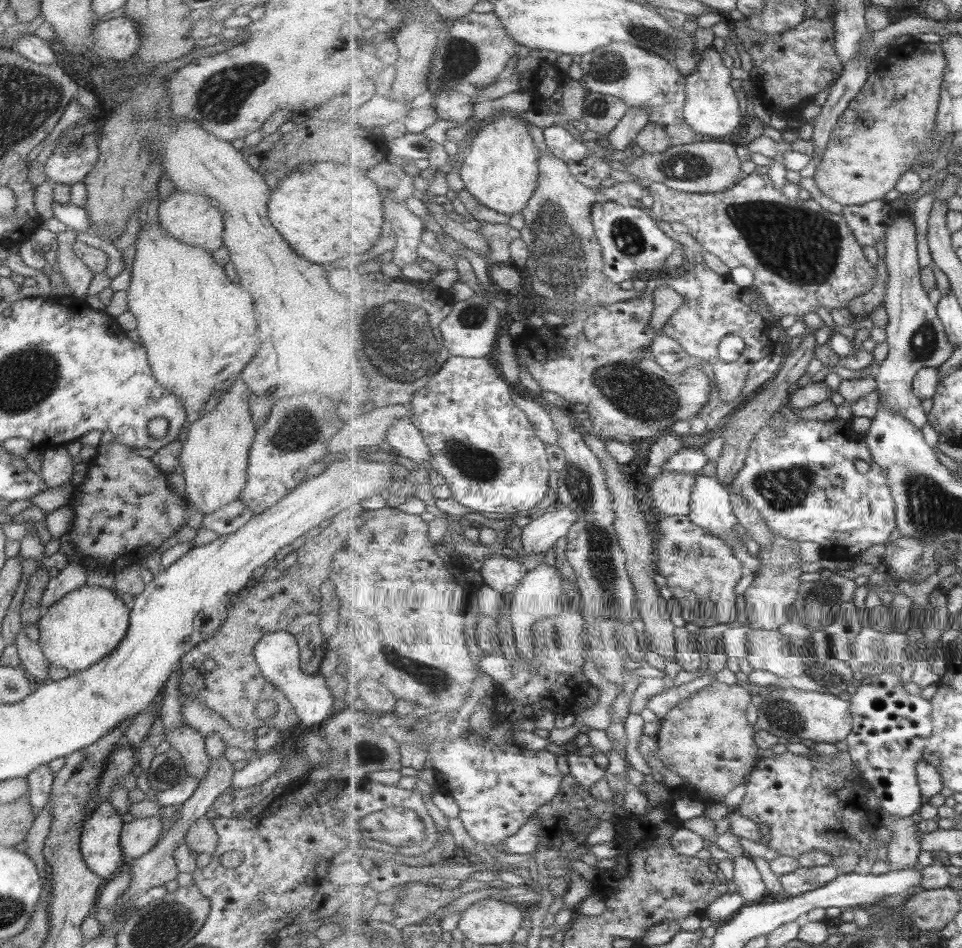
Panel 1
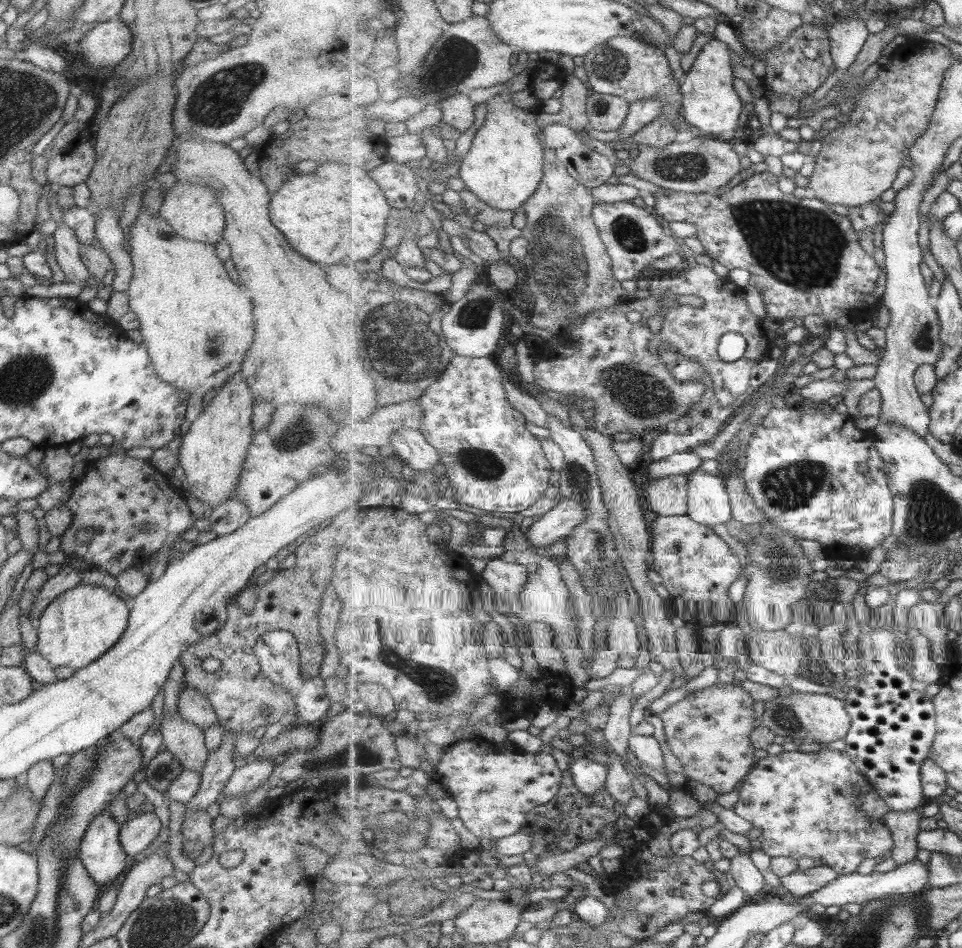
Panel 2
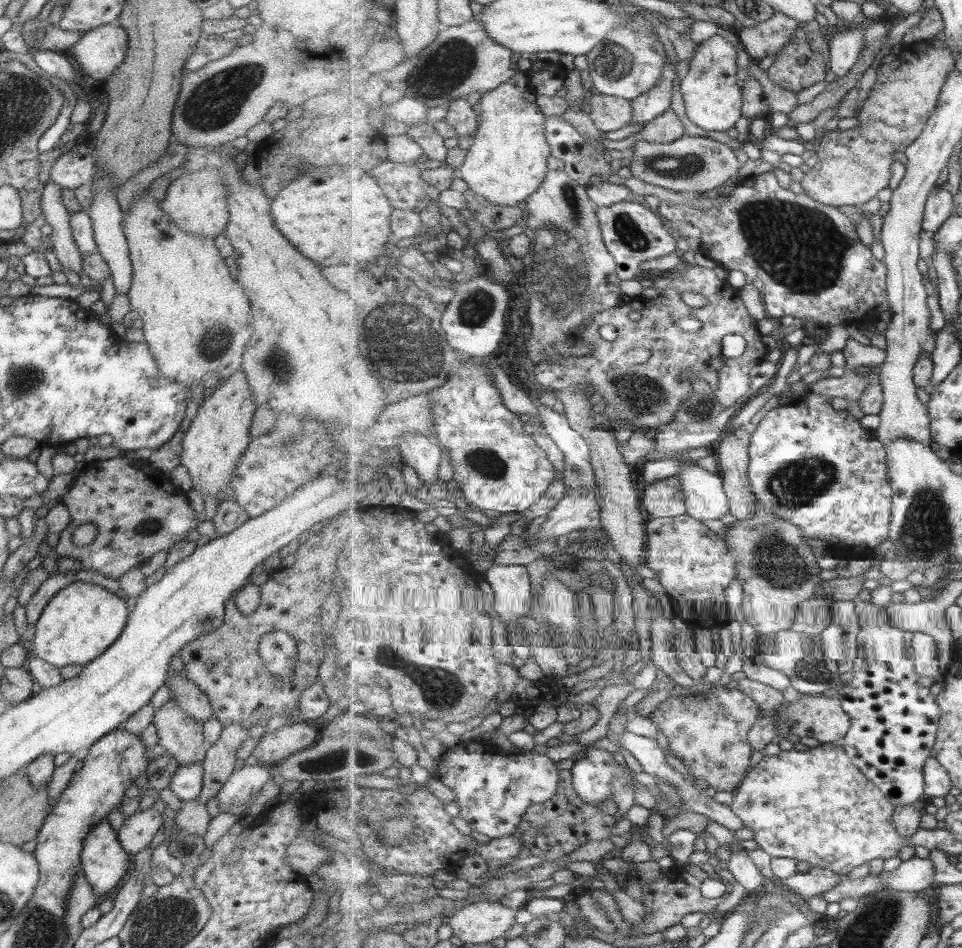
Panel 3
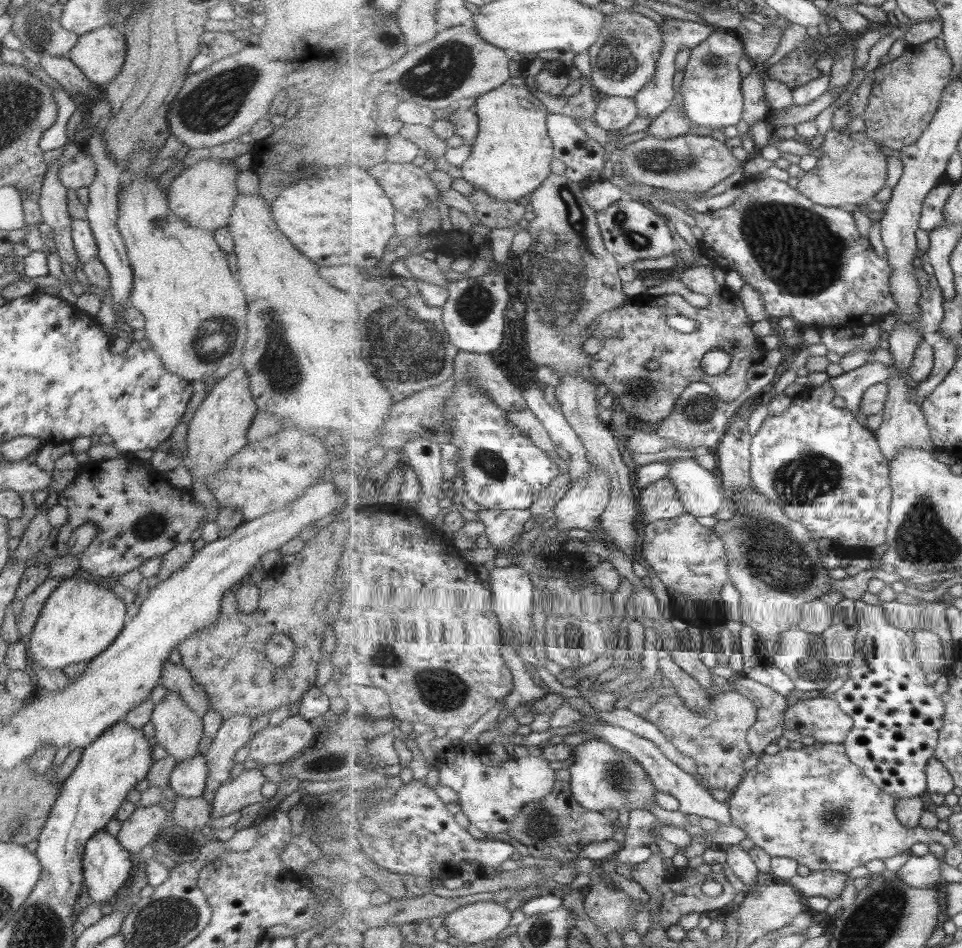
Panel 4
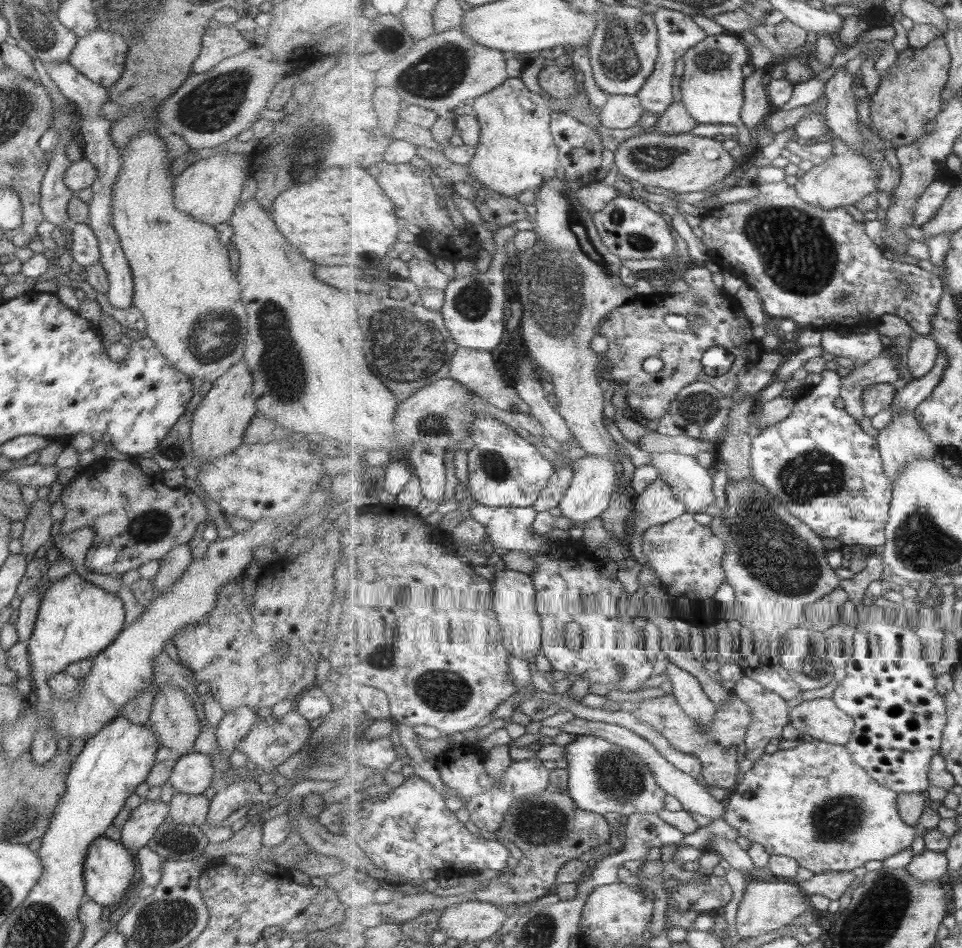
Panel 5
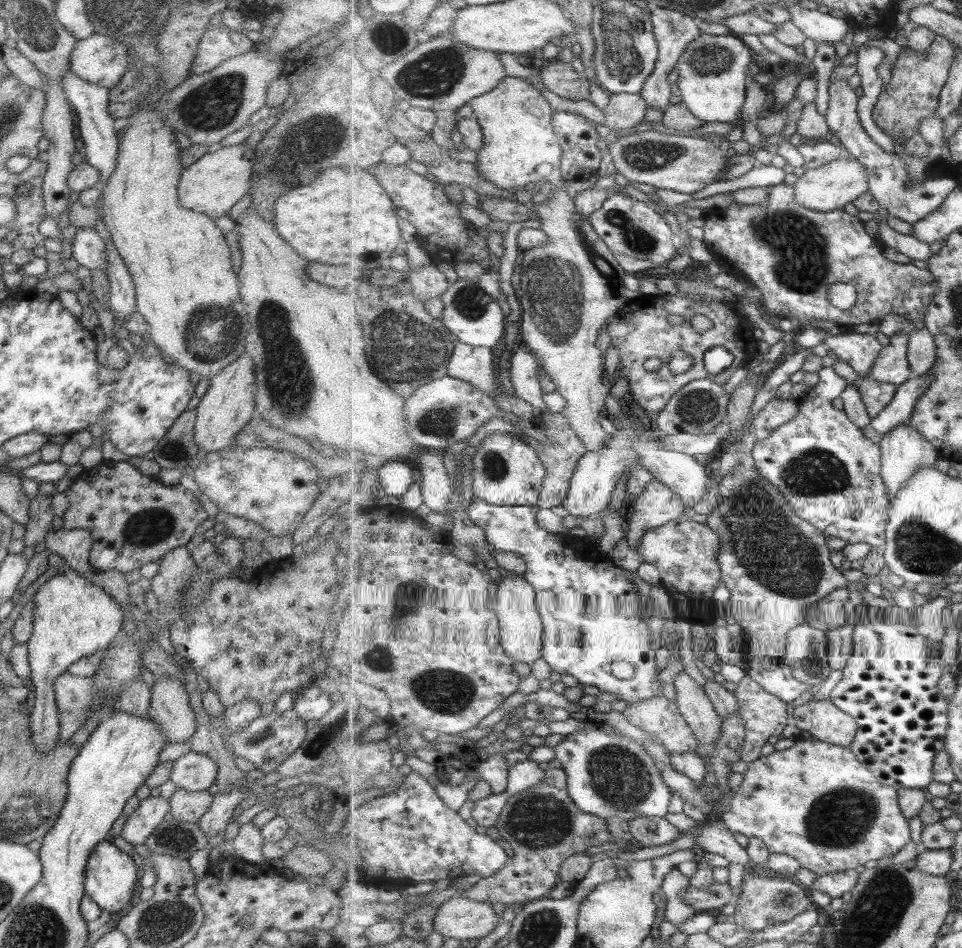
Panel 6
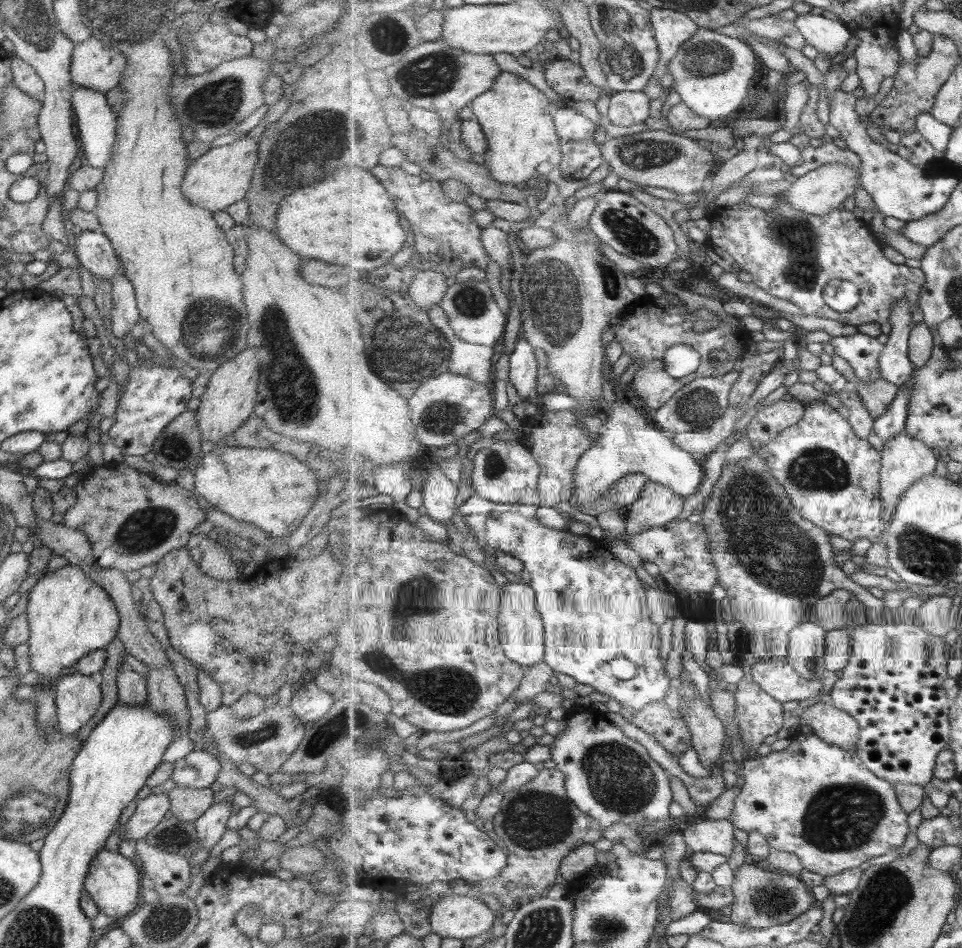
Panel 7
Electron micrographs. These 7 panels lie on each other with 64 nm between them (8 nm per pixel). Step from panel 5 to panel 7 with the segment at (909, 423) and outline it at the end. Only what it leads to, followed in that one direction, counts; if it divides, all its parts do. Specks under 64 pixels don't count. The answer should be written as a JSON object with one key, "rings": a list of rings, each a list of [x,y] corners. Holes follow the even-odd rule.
{"rings":[[[907,430],[903,431],[897,438],[884,443],[882,453],[882,519],[889,527],[894,512],[897,510],[899,501],[903,495],[916,482],[923,480],[926,476],[931,476],[937,468],[938,457],[924,442],[909,436]]]}

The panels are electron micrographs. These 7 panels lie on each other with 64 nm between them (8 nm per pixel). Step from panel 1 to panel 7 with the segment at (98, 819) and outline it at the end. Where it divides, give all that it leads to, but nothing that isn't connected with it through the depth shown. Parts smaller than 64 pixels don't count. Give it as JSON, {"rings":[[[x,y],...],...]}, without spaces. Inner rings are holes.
{"rings":[[[103,848],[90,862],[84,882],[84,890],[93,900],[98,912],[111,916],[114,920],[121,919],[138,908],[141,903],[140,886],[139,870],[131,859],[123,857],[117,851],[107,851]]]}

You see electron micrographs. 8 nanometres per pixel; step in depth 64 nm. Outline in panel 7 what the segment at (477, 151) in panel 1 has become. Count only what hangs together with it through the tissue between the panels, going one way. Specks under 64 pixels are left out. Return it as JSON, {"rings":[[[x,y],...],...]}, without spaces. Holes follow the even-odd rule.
{"rings":[[[501,71],[493,86],[478,96],[471,107],[489,144],[489,151],[484,155],[487,170],[501,184],[530,185],[537,176],[545,176],[548,183],[557,187],[557,201],[573,202],[575,191],[601,182],[611,172],[609,165],[603,162],[585,180],[567,181],[563,178],[561,164],[564,157],[552,103],[539,88],[518,74]]]}

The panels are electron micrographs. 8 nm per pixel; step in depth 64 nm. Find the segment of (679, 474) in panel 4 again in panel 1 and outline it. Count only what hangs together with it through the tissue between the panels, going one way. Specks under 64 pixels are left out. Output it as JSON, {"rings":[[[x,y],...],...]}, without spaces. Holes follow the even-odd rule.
{"rings":[[[698,473],[692,492],[689,516],[695,524],[706,528],[715,536],[731,541],[739,539],[733,533],[733,526],[739,523],[730,499],[729,487],[717,476],[705,476]]]}

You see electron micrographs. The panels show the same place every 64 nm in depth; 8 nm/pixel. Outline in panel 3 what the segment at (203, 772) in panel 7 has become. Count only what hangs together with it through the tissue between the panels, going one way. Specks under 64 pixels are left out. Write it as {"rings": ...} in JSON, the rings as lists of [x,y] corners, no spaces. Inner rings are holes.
{"rings":[[[202,764],[179,765],[172,774],[168,789],[175,794],[180,801],[192,801],[198,798],[202,787]]]}

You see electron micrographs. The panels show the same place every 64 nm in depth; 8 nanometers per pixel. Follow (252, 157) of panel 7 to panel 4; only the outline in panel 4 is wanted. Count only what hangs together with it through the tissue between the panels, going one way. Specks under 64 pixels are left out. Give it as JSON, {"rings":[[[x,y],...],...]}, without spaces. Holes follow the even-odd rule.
{"rings":[[[223,158],[197,161],[182,172],[169,184],[167,210],[194,227],[216,230],[226,226],[230,220],[233,201],[237,197],[235,181],[241,170],[235,168],[233,160]]]}

